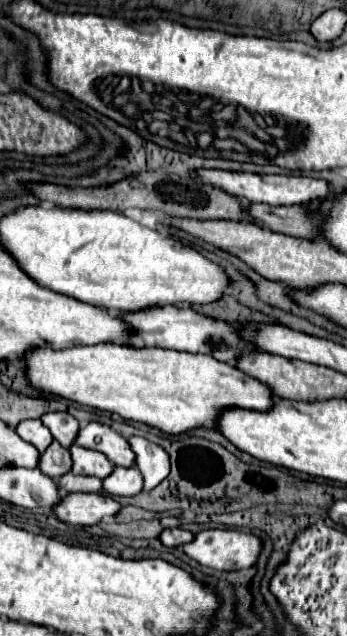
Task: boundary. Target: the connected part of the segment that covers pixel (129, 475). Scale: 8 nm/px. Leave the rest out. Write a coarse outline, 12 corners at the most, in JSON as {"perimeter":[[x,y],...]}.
{"perimeter":[[116,467],[102,483],[108,495],[138,495],[136,467]]}

